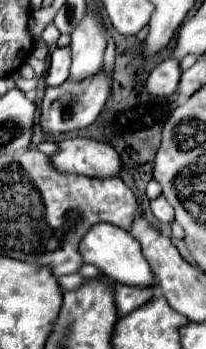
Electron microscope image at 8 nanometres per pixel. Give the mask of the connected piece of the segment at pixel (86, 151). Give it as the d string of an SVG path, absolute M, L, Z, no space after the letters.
M74 138L64 140L58 146L60 150L52 156L52 162L60 172L76 172L92 178L112 178L126 170L116 150L104 142Z

